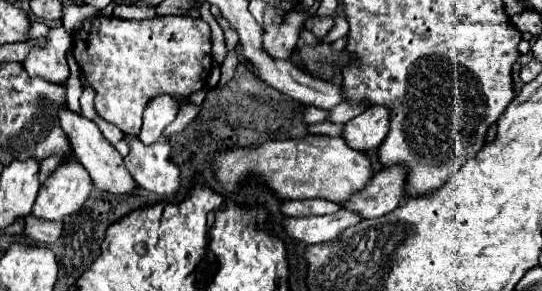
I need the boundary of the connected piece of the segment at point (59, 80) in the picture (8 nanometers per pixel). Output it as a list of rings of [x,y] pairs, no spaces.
[[[54,27],[48,35],[48,47],[32,51],[24,61],[24,69],[30,77],[40,77],[48,83],[66,87],[70,79],[70,69],[66,61],[66,51],[72,43],[72,37],[64,27]]]

